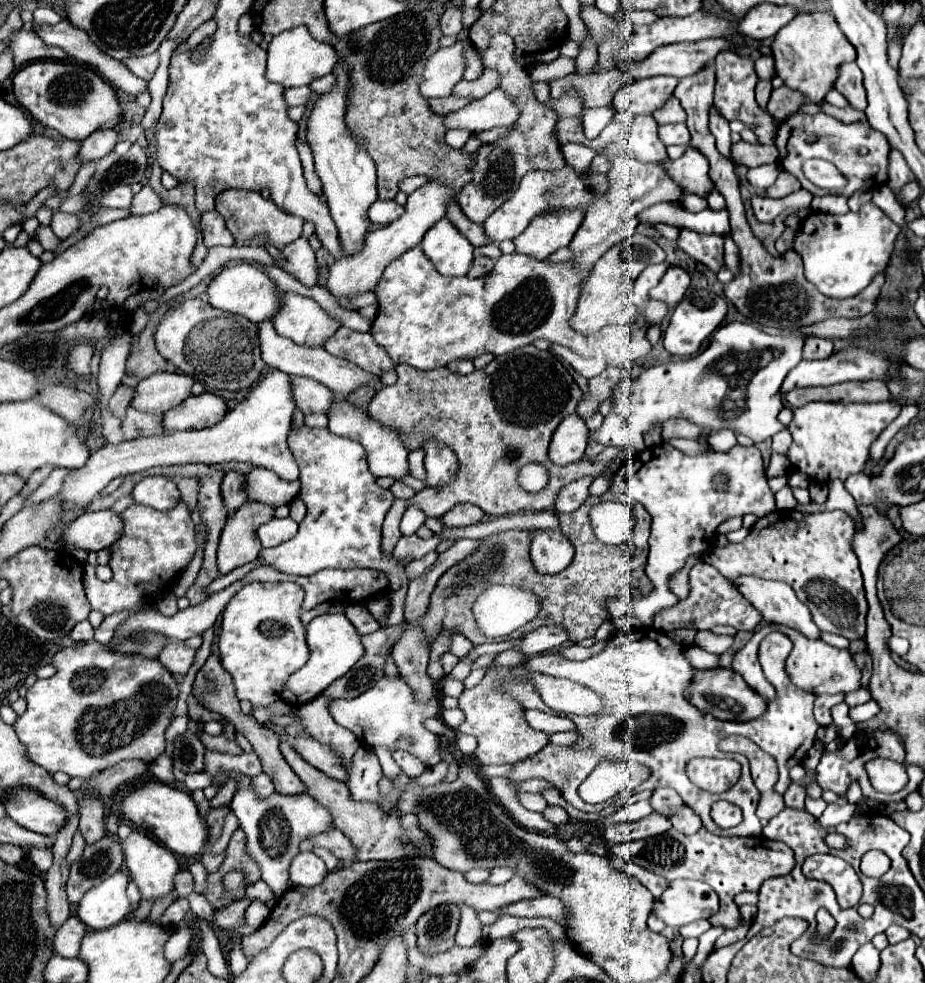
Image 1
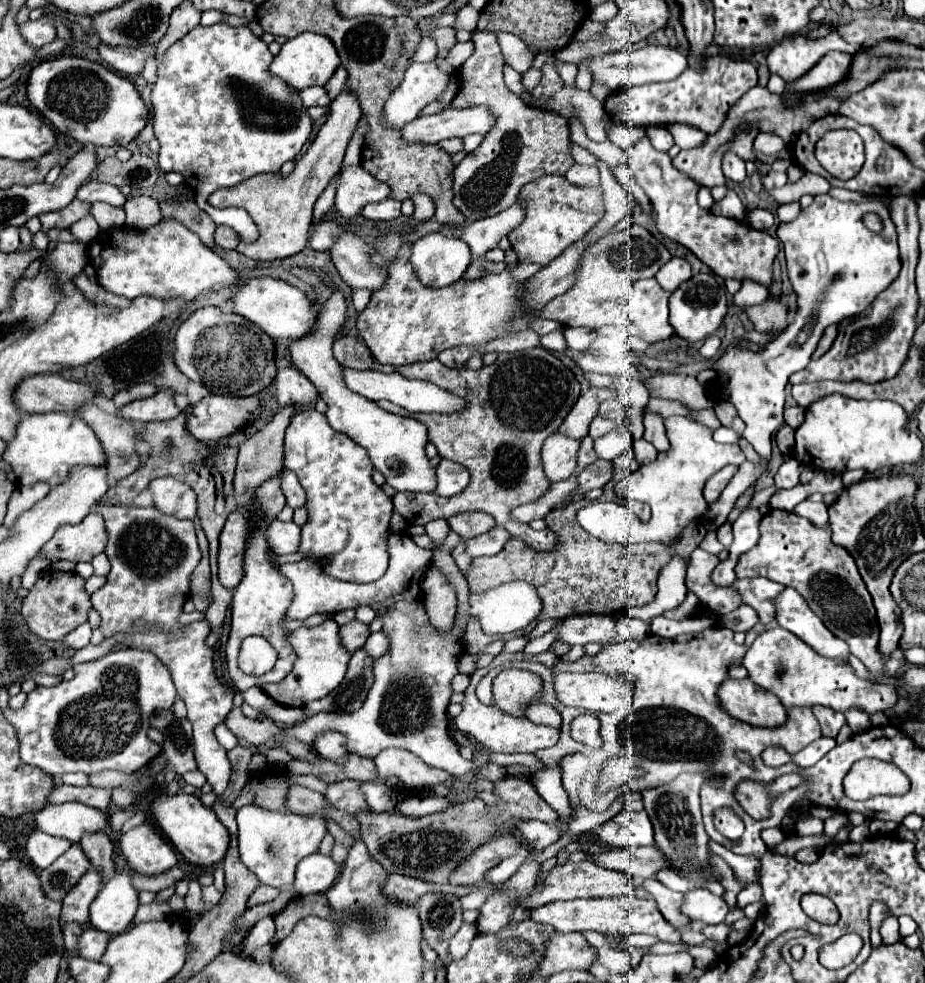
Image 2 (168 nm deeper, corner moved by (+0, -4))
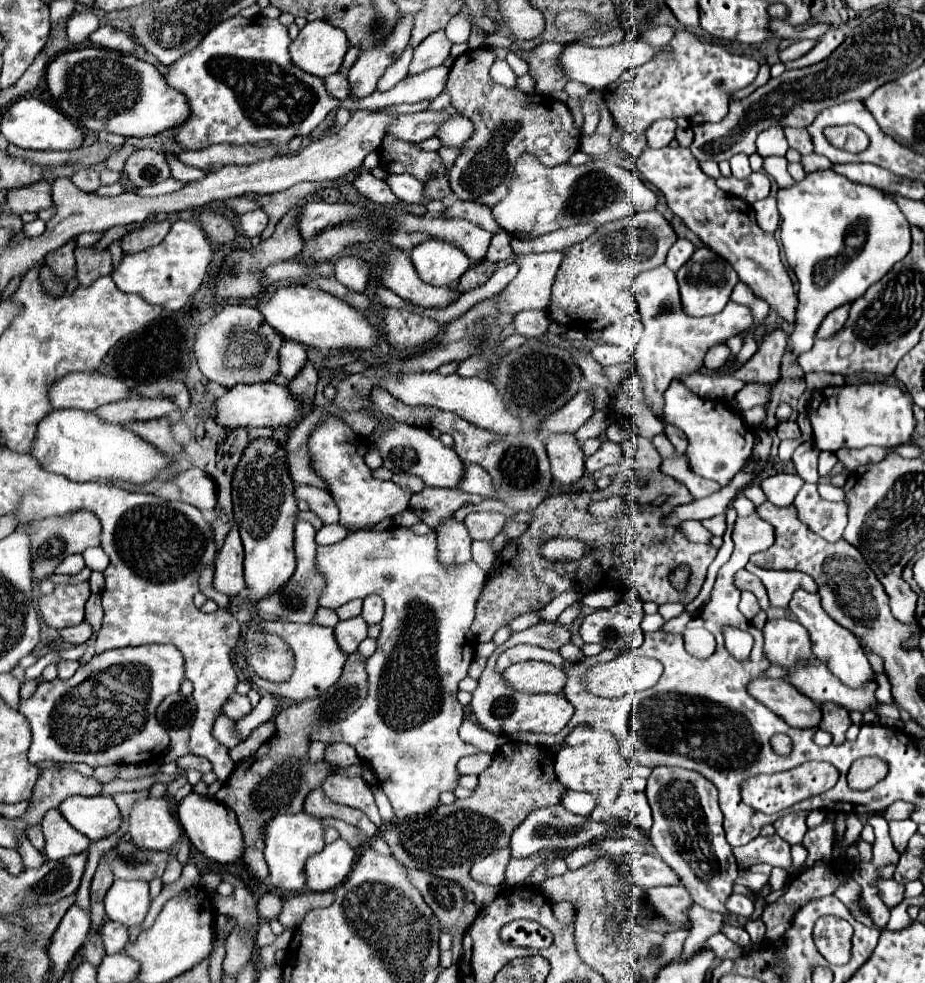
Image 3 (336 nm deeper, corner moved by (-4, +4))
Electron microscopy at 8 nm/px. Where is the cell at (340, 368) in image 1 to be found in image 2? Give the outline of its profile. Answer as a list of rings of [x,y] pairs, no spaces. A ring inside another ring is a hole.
[[[345,367],[343,379],[351,391],[355,391],[371,401],[387,399],[387,401],[407,409],[409,413],[459,413],[467,407],[467,401],[461,395],[455,395],[447,389],[441,389],[435,383],[425,381],[425,379],[407,379],[407,377],[399,375],[397,371],[381,373],[381,371],[357,371],[357,369]]]

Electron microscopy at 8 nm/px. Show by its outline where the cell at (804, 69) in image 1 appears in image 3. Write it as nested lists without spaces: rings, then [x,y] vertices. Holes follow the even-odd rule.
[[[795,41],[795,43],[791,43],[791,45],[787,45],[785,49],[779,51],[779,59],[781,59],[783,63],[795,61],[795,59],[803,57],[805,53],[809,53],[815,45],[817,45],[817,41]]]

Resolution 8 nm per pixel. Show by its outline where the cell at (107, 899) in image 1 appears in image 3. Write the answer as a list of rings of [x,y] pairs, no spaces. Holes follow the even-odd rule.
[[[115,879],[105,895],[105,913],[111,921],[127,921],[127,927],[139,925],[145,919],[149,903],[149,883]]]

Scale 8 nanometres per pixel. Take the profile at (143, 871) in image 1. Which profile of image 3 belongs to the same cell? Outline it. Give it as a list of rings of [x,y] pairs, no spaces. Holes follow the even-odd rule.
[[[145,797],[135,803],[129,815],[129,835],[141,849],[171,851],[181,837],[181,827],[163,797]]]

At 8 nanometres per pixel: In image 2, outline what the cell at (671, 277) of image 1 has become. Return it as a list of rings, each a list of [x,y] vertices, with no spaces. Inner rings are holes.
[[[671,257],[659,271],[657,271],[657,281],[663,289],[675,291],[679,283],[687,281],[691,277],[691,265],[682,257]]]

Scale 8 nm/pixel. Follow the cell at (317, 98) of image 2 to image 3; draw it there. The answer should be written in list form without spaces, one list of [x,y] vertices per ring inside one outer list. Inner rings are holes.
[[[335,73],[335,75],[329,75],[323,79],[325,87],[327,87],[327,93],[333,95],[335,99],[347,99],[349,97],[349,87],[347,87],[347,77],[343,77],[341,73]]]

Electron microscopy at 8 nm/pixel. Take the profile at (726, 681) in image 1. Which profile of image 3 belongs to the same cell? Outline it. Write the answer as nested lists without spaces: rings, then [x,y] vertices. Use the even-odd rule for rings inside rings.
[[[759,677],[749,681],[747,691],[791,727],[807,729],[819,725],[819,705],[805,695],[799,695],[799,691],[795,691],[785,679]]]

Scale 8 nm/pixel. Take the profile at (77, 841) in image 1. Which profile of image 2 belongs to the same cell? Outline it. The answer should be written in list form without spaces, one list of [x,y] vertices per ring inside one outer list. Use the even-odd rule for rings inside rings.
[[[73,845],[53,865],[41,871],[39,881],[41,881],[43,893],[49,899],[61,901],[71,891],[71,887],[75,887],[75,883],[89,871],[89,867],[91,863],[87,861],[81,847]]]

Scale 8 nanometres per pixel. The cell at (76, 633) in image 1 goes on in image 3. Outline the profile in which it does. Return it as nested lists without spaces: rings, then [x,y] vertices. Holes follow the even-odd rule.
[[[81,621],[79,625],[75,625],[75,627],[67,627],[67,629],[61,629],[59,631],[59,635],[61,635],[61,639],[63,641],[67,641],[67,643],[73,643],[73,645],[81,645],[81,643],[85,643],[89,637],[91,637],[91,625],[87,623],[87,621]]]

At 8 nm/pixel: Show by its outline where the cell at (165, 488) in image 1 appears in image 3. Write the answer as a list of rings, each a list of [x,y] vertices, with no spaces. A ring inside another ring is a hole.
[[[187,469],[181,471],[179,475],[169,479],[171,483],[175,483],[181,491],[181,501],[195,505],[201,511],[213,511],[215,503],[217,503],[217,495],[215,495],[215,483],[213,479],[201,471],[201,469]]]

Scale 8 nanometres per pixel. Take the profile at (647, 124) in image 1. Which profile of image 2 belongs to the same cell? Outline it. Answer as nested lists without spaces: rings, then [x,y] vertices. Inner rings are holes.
[[[643,137],[629,153],[627,165],[633,169],[637,185],[647,193],[657,217],[657,229],[665,237],[685,245],[705,265],[709,265],[715,275],[723,279],[751,279],[767,287],[773,283],[773,261],[780,250],[777,239],[773,239],[765,231],[753,229],[749,223],[719,217],[713,215],[711,209],[699,207],[697,191],[701,185],[695,183],[695,179],[689,179],[679,169],[675,169],[671,157],[653,149],[647,137]]]

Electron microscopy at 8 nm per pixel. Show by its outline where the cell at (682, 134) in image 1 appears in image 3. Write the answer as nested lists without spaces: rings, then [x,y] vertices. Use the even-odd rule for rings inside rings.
[[[657,119],[647,131],[647,145],[651,149],[659,149],[659,147],[667,147],[673,139],[675,139],[675,121],[673,119]]]

